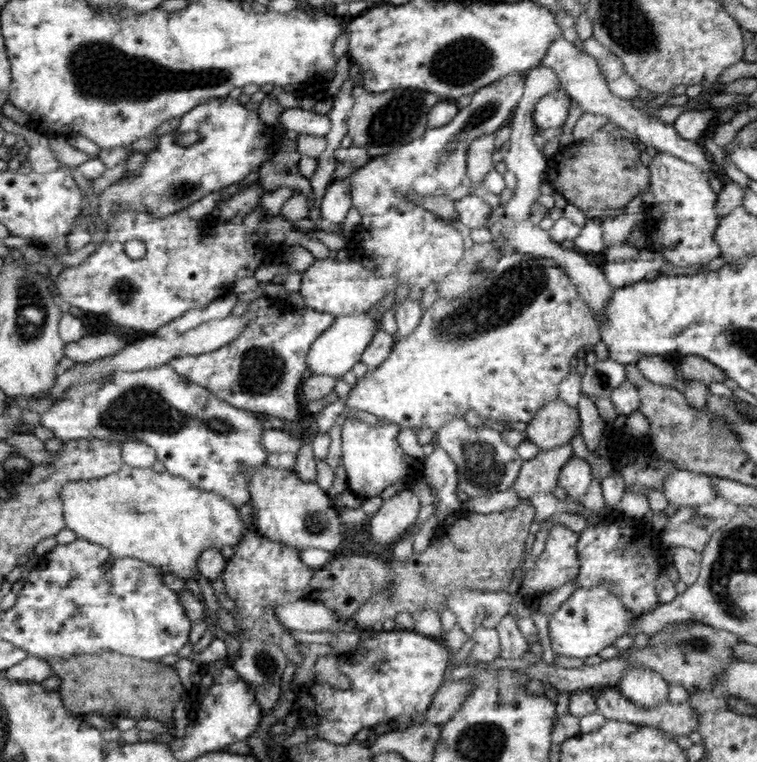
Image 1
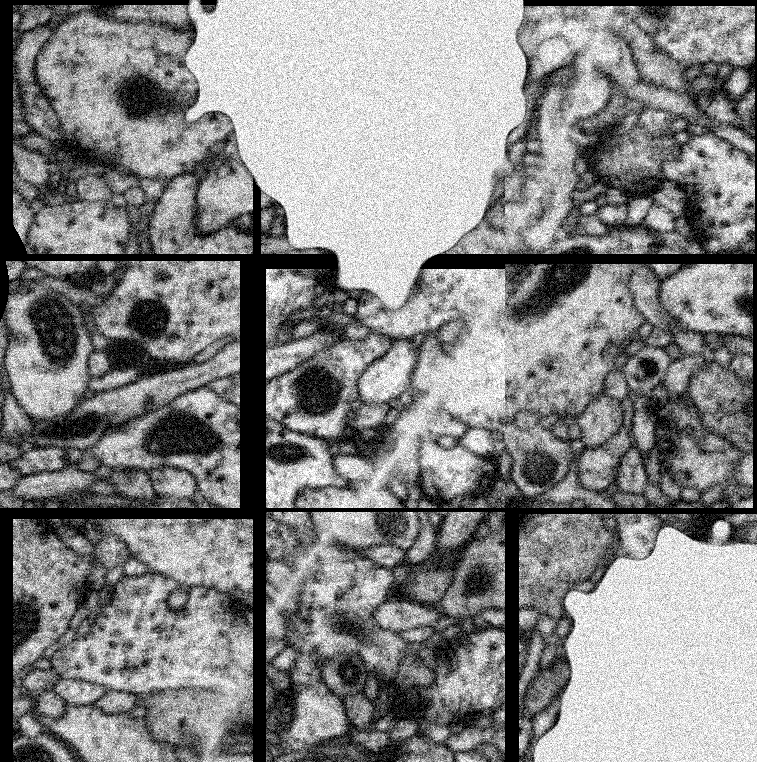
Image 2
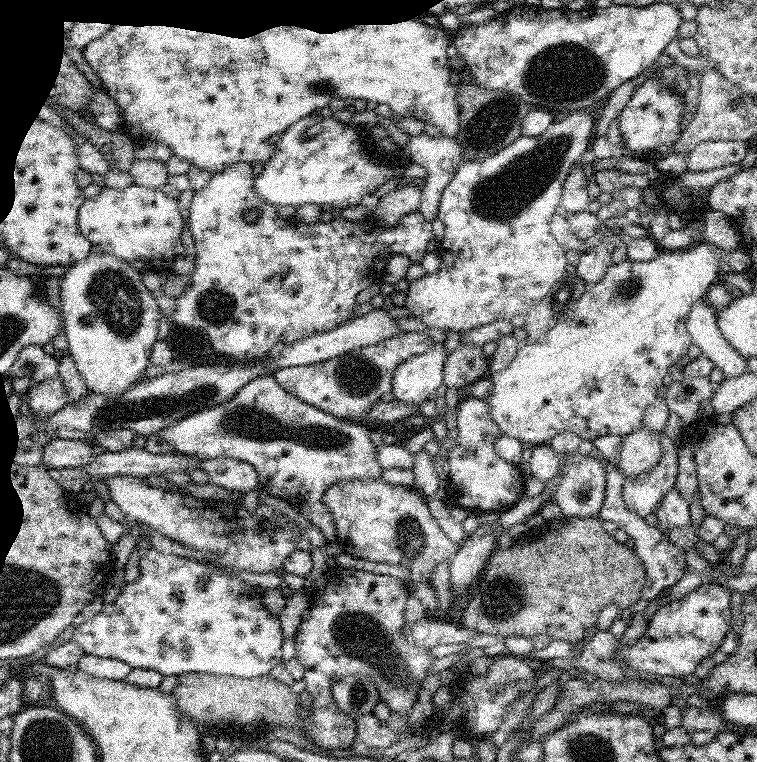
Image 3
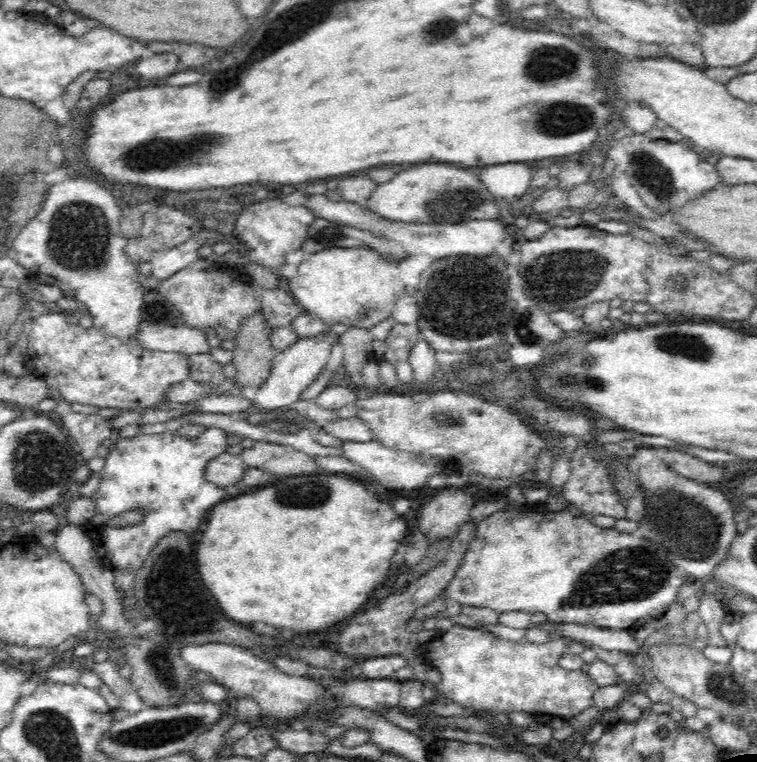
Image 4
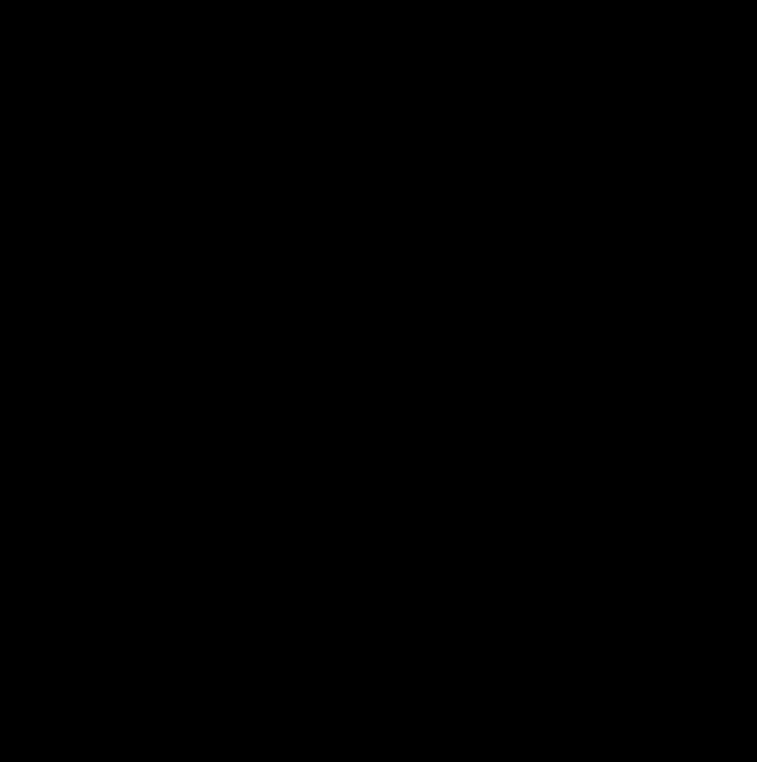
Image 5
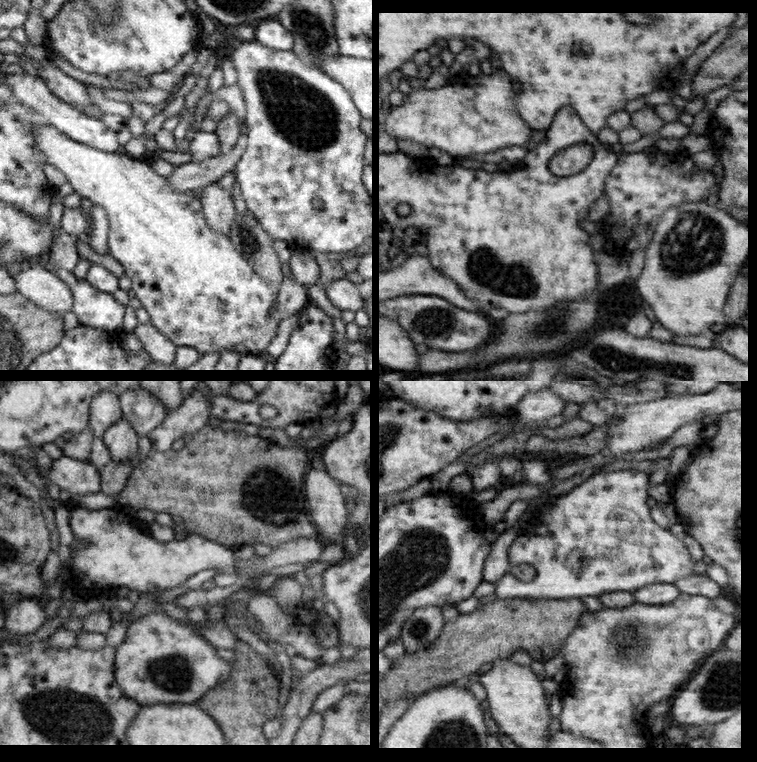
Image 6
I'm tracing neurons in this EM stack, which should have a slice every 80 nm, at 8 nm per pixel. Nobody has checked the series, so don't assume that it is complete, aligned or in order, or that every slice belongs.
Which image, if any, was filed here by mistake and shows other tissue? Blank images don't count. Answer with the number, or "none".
4

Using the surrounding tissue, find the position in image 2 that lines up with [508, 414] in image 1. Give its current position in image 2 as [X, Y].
[558, 407]

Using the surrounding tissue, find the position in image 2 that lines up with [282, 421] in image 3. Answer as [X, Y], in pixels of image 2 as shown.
[221, 428]

